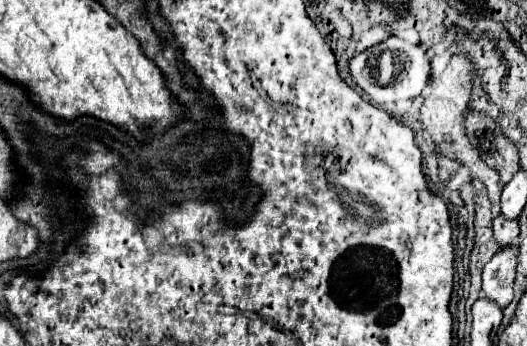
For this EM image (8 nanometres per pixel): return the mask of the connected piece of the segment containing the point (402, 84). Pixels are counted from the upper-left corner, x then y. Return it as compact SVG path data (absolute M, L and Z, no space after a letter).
M396 37L366 49L364 53L352 57L350 61L350 75L354 83L380 107L388 107L402 99L414 99L422 93L422 89L430 81L430 59L426 57L424 49L404 47L398 43Z

